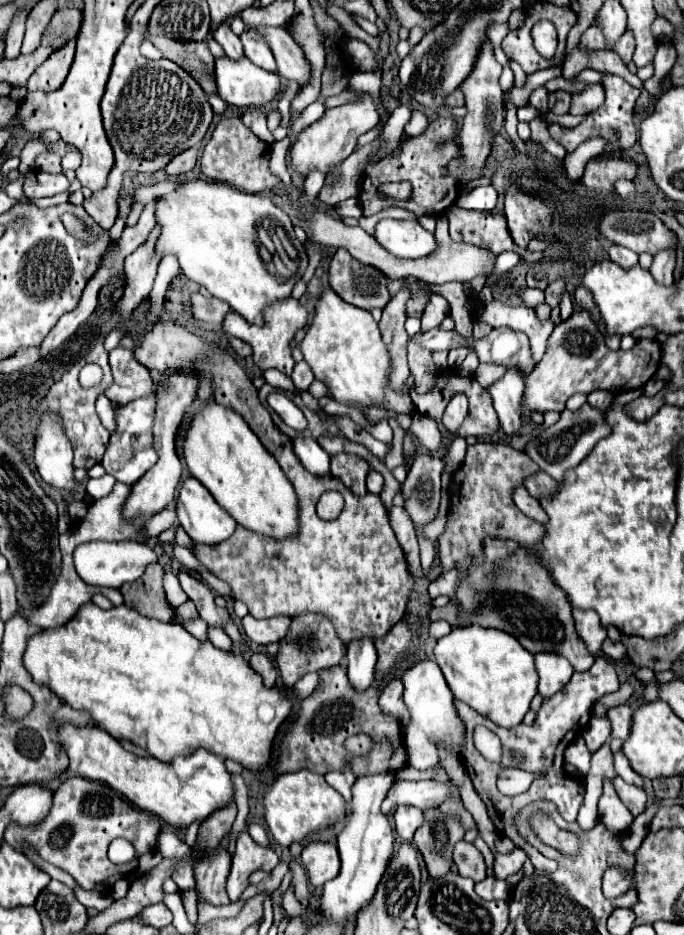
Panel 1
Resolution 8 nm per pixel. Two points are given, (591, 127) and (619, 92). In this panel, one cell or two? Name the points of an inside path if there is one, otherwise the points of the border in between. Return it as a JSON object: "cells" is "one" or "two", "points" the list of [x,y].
{"cells":"one","points":[[613,114]]}

